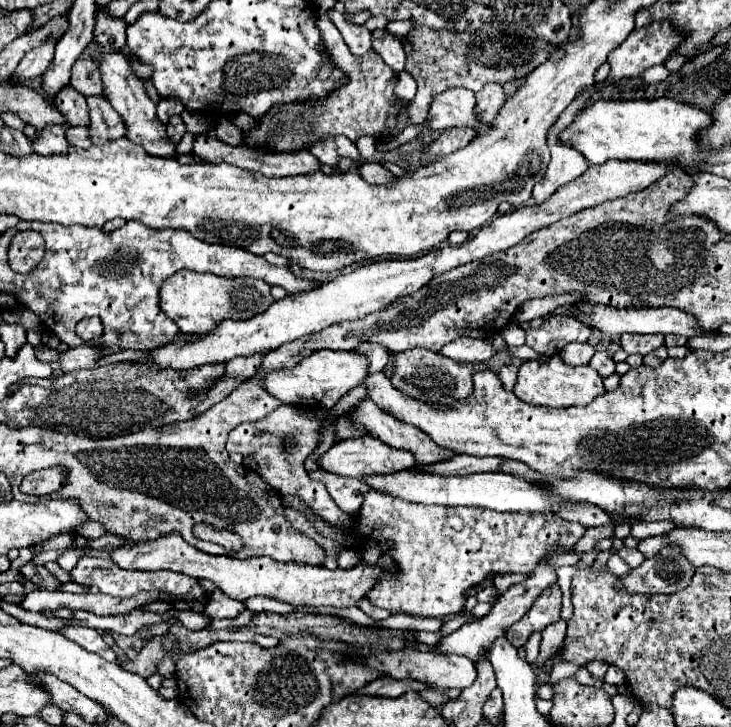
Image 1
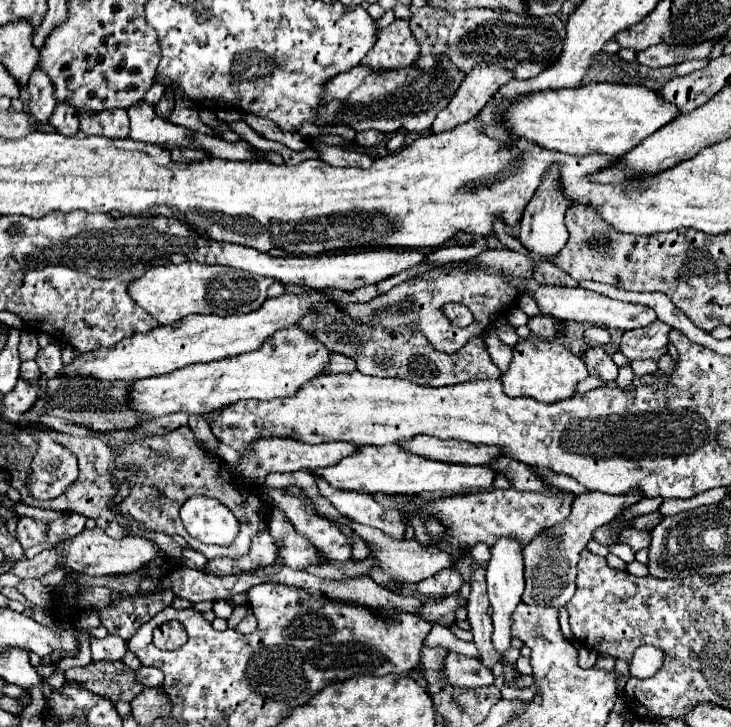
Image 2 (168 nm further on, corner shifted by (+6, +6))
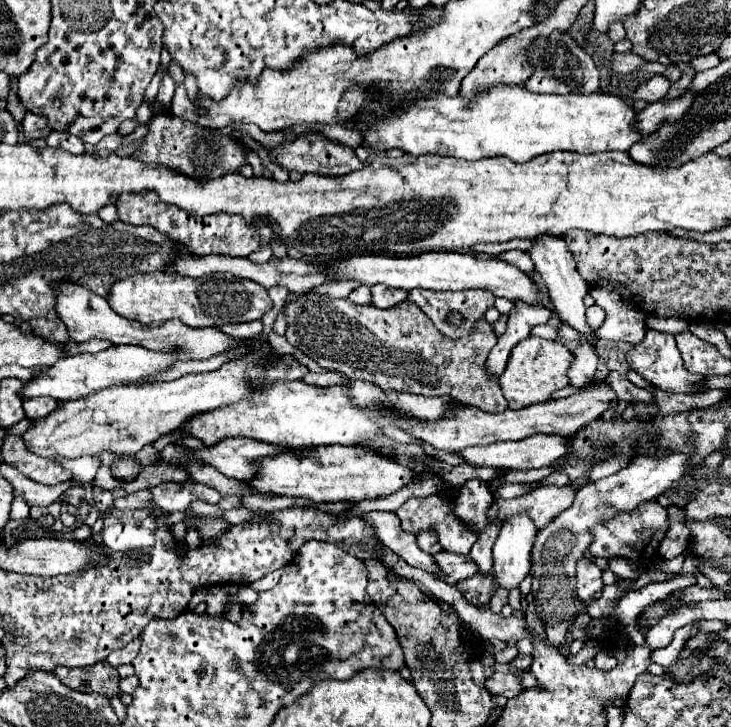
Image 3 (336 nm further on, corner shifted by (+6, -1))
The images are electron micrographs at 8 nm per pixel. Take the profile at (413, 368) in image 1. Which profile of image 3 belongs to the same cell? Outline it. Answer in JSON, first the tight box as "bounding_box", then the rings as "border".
{"bounding_box":[284,293,508,411],"border":[[[318,293],[288,301],[284,317],[288,323],[286,339],[292,347],[312,357],[320,367],[340,371],[352,381],[366,381],[384,391],[452,397],[484,411],[508,409],[498,379],[488,379],[484,371],[486,357],[498,339],[486,319],[478,319],[466,337],[444,339],[428,315],[414,303],[404,301],[390,309],[378,309]]]}

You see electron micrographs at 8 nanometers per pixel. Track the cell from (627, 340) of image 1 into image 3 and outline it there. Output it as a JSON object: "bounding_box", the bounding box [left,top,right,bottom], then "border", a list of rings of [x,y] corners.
{"bounding_box":[626,329,706,393],"border":[[[648,329],[646,331],[646,339],[640,345],[632,347],[628,351],[626,359],[630,363],[630,369],[634,369],[638,375],[642,375],[644,379],[648,379],[650,383],[654,383],[662,391],[670,391],[670,393],[702,393],[704,391],[702,381],[706,377],[690,373],[690,371],[684,369],[680,351],[678,351],[678,347],[674,343],[674,335],[670,335],[670,333]]]}

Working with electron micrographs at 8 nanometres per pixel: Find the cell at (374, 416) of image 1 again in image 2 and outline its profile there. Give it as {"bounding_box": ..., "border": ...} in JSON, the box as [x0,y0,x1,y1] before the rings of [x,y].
{"bounding_box":[396,434,502,464],"border":[[[424,434],[414,436],[410,440],[400,440],[396,444],[410,454],[448,464],[488,464],[488,458],[502,456],[498,448],[484,448],[460,440],[440,440]]]}

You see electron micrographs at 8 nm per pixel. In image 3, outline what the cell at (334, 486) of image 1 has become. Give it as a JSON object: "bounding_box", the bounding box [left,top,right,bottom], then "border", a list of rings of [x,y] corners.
{"bounding_box":[368,511,440,575],"border":[[[372,511],[368,513],[368,519],[372,519],[372,525],[376,527],[376,535],[380,535],[380,541],[384,547],[392,549],[400,559],[404,559],[410,567],[418,567],[430,575],[440,575],[440,569],[430,553],[424,553],[416,545],[416,537],[400,531],[400,521],[390,511]]]}

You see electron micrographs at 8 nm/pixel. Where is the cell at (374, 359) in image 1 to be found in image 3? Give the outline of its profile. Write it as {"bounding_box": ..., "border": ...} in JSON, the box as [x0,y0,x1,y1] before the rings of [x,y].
{"bounding_box":[302,371,344,387],"border":[[[324,371],[324,373],[306,373],[302,377],[304,383],[316,385],[316,387],[332,387],[332,385],[342,385],[344,379],[336,371]]]}

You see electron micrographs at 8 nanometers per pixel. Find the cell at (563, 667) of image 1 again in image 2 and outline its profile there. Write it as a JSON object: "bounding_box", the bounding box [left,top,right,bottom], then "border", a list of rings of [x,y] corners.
{"bounding_box":[578,646,598,669],"border":[[[585,646],[579,649],[578,664],[580,667],[584,669],[593,667],[596,663],[597,658],[598,653],[594,652],[594,650],[590,650]]]}

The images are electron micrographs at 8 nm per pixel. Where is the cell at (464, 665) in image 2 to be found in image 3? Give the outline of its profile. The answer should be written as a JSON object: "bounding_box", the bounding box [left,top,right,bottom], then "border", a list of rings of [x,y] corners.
{"bounding_box":[486,673,524,699],"border":[[[496,673],[492,679],[486,681],[486,689],[496,697],[496,695],[504,695],[508,699],[520,695],[524,691],[522,681],[518,675],[504,675],[504,673]]]}

